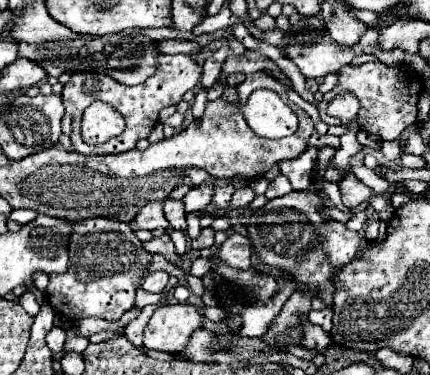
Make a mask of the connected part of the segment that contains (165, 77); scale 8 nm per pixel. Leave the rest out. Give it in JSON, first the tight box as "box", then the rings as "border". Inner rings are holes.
{"box":[63,55,201,155],"border":[[[159,55],[159,67],[157,73],[153,77],[149,77],[143,85],[135,85],[135,87],[127,87],[117,83],[115,79],[111,79],[109,75],[99,75],[99,73],[91,73],[91,71],[79,71],[75,75],[71,75],[69,83],[63,89],[63,105],[65,111],[73,117],[73,133],[71,133],[71,143],[75,147],[77,153],[83,155],[115,155],[115,153],[125,153],[129,149],[135,147],[135,143],[139,139],[149,137],[151,129],[155,127],[155,123],[159,121],[159,111],[167,105],[175,105],[181,101],[181,97],[185,95],[185,91],[193,89],[201,79],[201,65],[197,61],[193,61],[189,55]],[[95,101],[105,101],[111,107],[115,107],[123,119],[125,119],[125,133],[121,133],[119,137],[107,141],[105,145],[99,147],[91,147],[85,145],[81,139],[81,115],[83,111],[95,103]]]}

